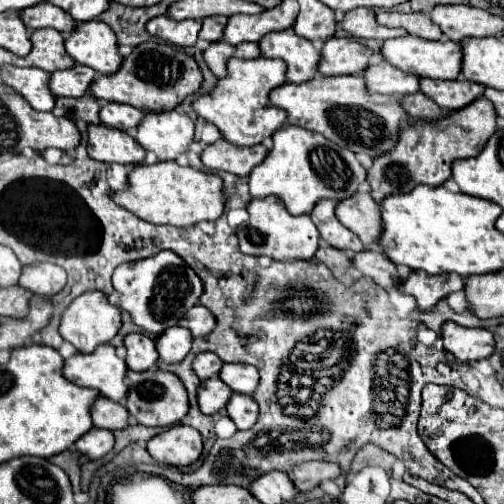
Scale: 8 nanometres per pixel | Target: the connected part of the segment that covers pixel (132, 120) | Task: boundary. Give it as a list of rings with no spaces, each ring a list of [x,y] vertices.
[[[107,102],[99,114],[101,114],[101,122],[105,126],[117,128],[123,132],[135,130],[145,116],[139,108],[131,108],[129,104],[117,104],[117,102]]]

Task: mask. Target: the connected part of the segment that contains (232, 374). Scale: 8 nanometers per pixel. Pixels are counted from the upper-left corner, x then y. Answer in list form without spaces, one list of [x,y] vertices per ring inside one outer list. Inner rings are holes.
[[[225,364],[219,372],[219,378],[239,394],[253,394],[259,384],[259,372],[249,364]]]

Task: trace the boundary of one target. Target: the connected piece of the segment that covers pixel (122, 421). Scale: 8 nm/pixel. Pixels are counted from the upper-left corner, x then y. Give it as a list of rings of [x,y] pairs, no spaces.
[[[97,396],[91,406],[91,420],[95,428],[121,430],[129,426],[129,412],[119,402],[107,400],[105,396]]]

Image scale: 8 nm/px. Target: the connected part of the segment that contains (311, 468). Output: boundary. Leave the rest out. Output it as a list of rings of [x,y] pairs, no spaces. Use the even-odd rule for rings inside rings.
[[[301,462],[295,464],[295,468],[289,472],[295,488],[301,492],[313,490],[321,480],[333,480],[339,476],[339,466],[331,462]]]

